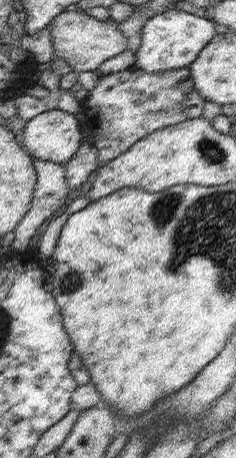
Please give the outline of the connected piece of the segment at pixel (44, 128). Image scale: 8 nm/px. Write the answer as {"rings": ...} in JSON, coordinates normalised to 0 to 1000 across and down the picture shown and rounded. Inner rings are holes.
{"rings":[[[199,238],[110,271],[97,319],[140,345],[275,362],[339,325],[339,282],[318,249]]]}

